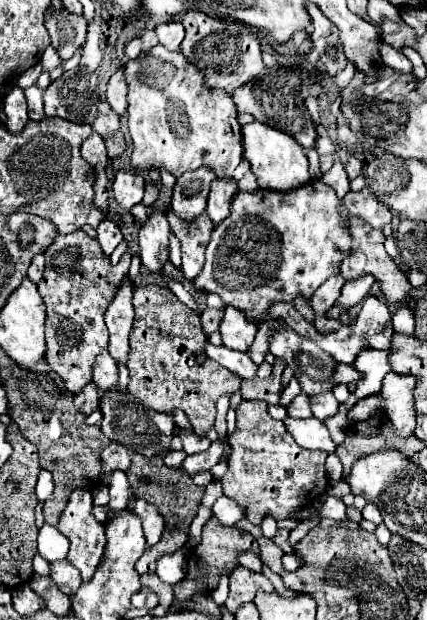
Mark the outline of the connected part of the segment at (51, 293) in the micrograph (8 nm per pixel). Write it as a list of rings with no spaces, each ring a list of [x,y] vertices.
[[[78,230],[68,236],[58,236],[44,252],[46,270],[38,284],[46,304],[46,354],[44,360],[62,378],[70,394],[78,394],[92,380],[94,358],[108,346],[108,330],[104,312],[114,298],[116,286],[110,286],[104,276],[110,272],[106,258],[94,238]]]

